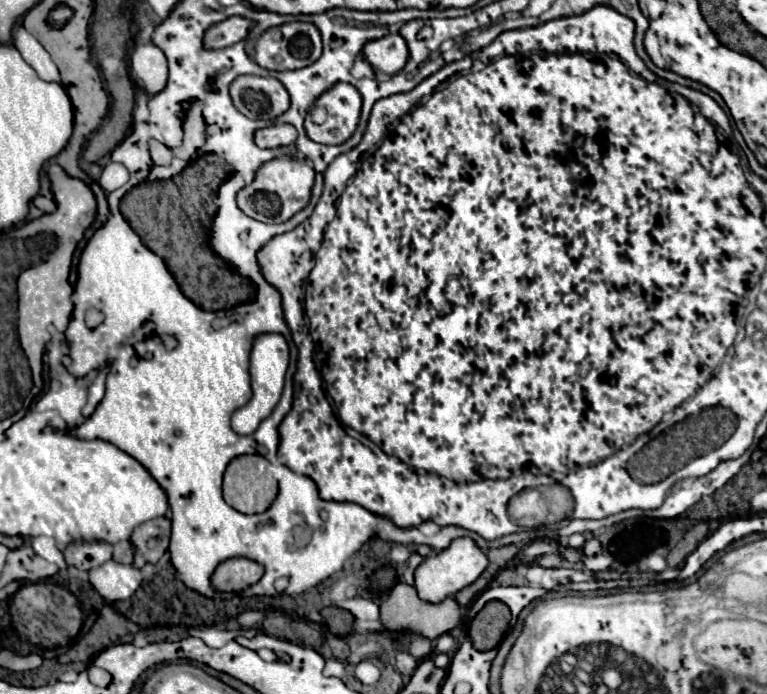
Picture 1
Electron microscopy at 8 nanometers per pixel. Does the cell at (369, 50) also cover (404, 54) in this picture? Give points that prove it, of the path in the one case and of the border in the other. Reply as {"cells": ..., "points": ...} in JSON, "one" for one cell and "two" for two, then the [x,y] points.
{"cells":"one","points":[[394,55]]}

